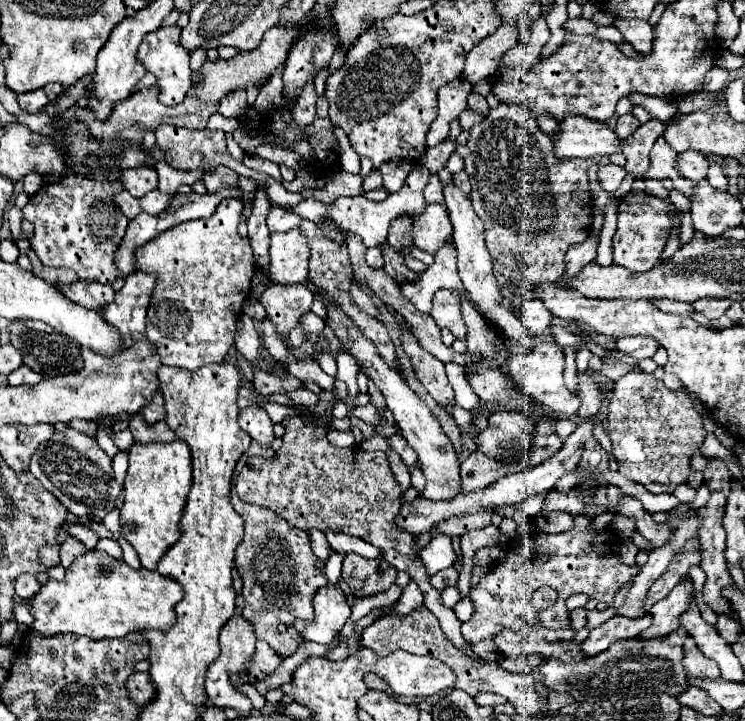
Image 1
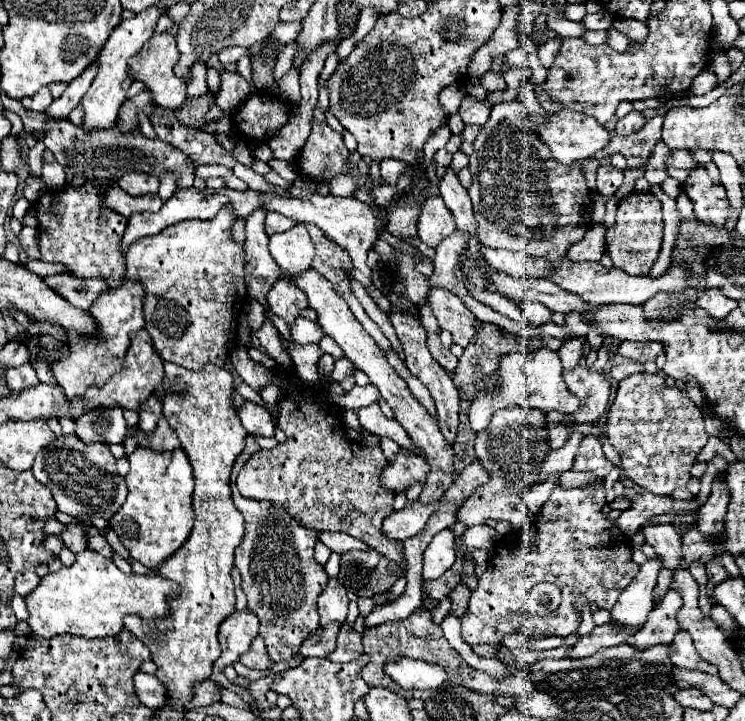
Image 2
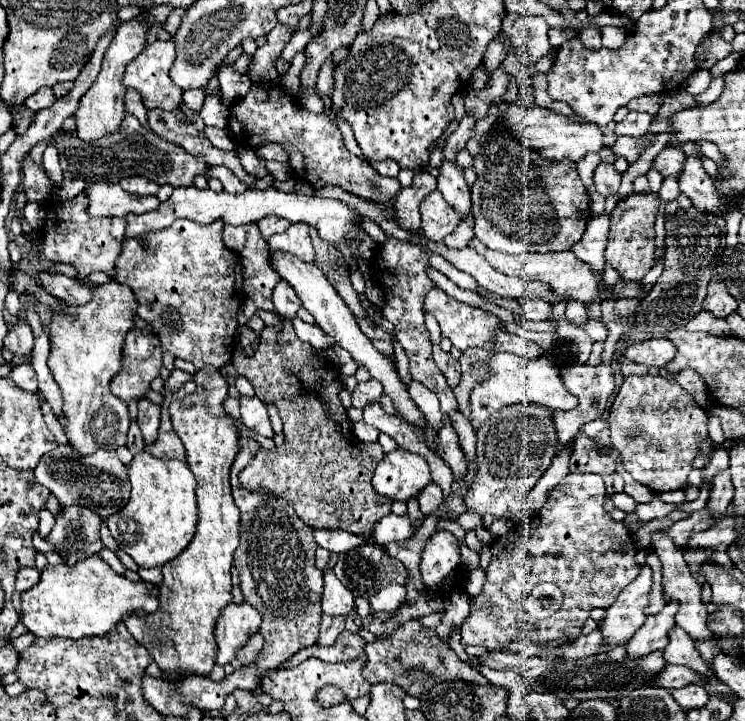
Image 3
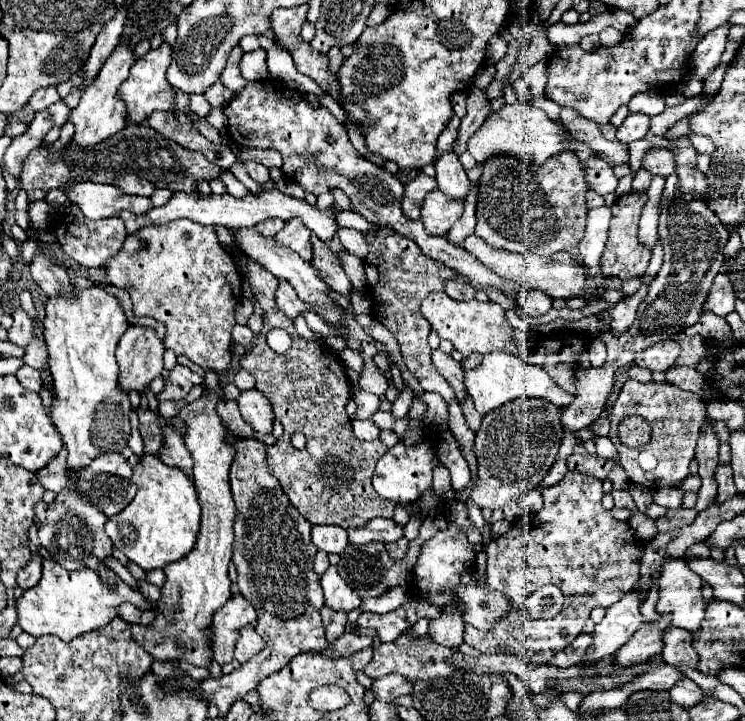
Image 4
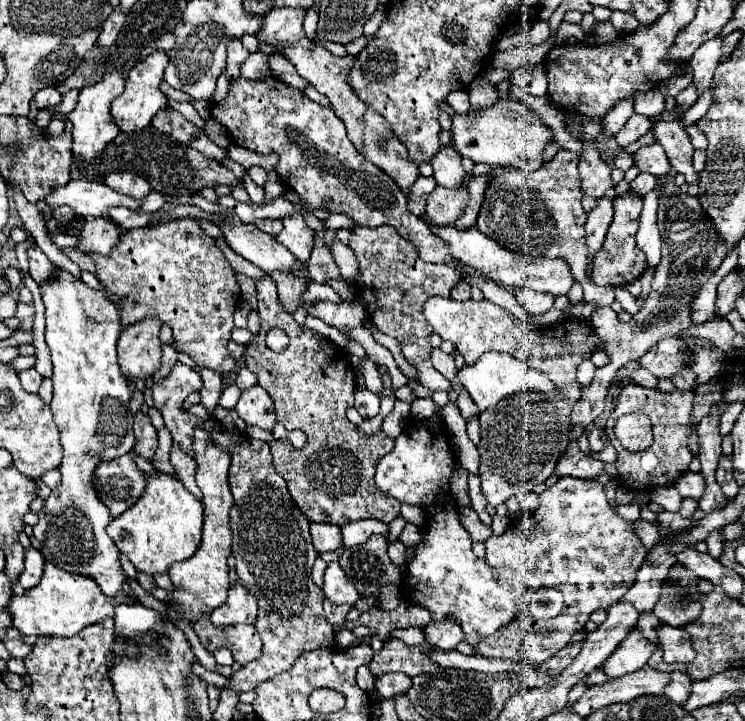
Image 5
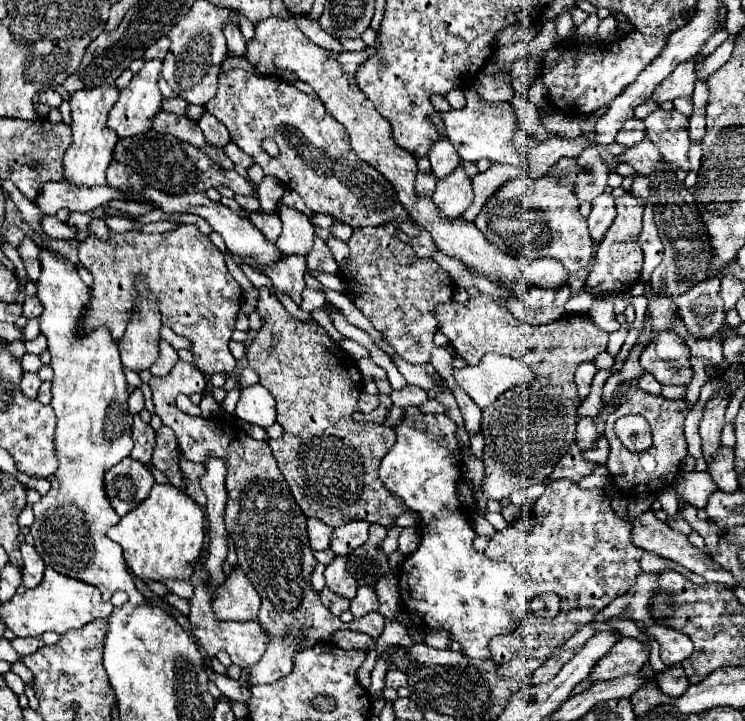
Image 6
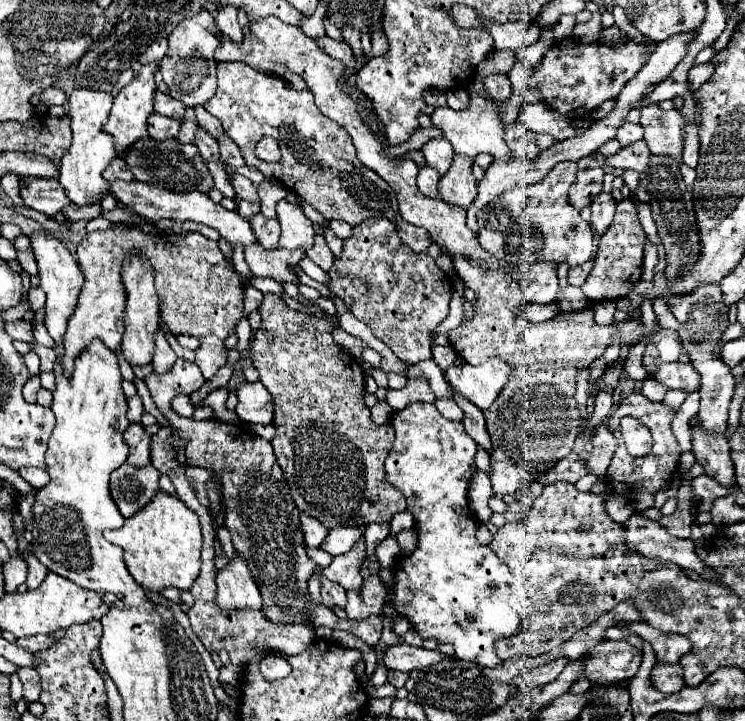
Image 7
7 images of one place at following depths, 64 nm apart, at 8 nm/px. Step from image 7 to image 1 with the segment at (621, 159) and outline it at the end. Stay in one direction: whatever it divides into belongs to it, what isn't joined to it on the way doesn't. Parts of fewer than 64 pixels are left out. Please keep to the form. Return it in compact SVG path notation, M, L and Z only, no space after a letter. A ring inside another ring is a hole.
M686 150L686 152L680 152L678 154L678 160L676 160L676 170L682 178L688 178L692 182L696 180L704 180L706 172L708 172L708 158L704 158L700 152L696 150Z

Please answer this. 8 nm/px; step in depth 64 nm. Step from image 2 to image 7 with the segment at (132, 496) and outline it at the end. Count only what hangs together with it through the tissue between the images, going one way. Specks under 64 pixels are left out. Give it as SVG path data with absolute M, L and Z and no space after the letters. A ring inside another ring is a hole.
M158 492L156 498L140 512L130 516L122 528L104 532L104 538L124 550L126 568L144 590L154 594L160 594L170 586L178 590L190 590L198 578L202 530L198 516L180 498Z

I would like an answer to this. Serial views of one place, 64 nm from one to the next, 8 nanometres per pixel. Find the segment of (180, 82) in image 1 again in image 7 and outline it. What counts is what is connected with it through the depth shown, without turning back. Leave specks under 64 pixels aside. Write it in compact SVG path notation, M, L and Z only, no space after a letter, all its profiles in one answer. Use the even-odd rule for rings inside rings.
M146 64L140 68L138 76L132 78L130 84L126 84L118 96L114 98L108 122L104 124L102 132L110 134L114 138L114 148L116 148L116 156L126 156L126 152L132 148L132 144L140 138L146 138L146 120L152 114L152 92L156 92L156 84L154 84L154 70L156 64Z

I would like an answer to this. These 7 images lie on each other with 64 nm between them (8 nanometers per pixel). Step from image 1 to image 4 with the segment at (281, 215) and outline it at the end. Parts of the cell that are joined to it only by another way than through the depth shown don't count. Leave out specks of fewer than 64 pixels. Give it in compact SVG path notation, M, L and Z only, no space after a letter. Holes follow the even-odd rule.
M264 220L264 222L256 224L256 230L258 230L260 234L268 236L268 238L276 236L282 228L284 228L284 222L282 222L282 220Z

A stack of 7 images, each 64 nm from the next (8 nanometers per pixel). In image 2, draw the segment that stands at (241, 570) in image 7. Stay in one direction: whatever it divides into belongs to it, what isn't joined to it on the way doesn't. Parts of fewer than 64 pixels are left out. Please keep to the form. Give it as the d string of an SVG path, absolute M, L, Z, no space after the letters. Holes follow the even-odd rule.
M234 610L220 624L218 642L220 642L222 654L214 662L214 668L224 670L232 662L236 662L240 658L240 654L244 650L248 650L252 640L258 636L258 626L260 626L260 620L258 620L258 616L254 612L250 612L250 610L242 610L242 612Z

